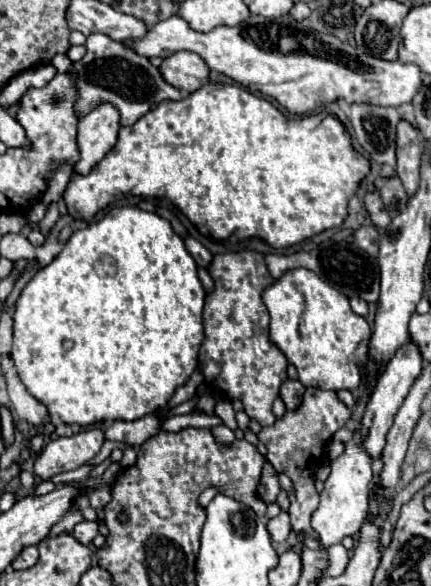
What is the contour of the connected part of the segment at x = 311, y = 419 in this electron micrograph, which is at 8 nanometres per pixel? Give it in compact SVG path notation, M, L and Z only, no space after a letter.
M307 388L303 394L301 404L295 410L287 410L275 424L263 426L259 432L259 440L267 446L267 460L275 466L277 472L287 474L295 484L295 502L289 508L291 528L293 532L307 530L315 536L311 530L311 514L319 506L319 492L315 490L315 472L317 464L325 458L327 444L331 442L333 434L347 424L351 418L351 410L339 400L339 396L331 390L319 390L319 388Z

